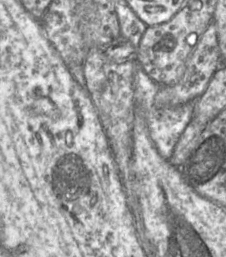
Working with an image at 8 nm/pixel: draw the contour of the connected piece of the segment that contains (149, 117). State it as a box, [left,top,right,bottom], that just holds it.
[138,101,195,160]

